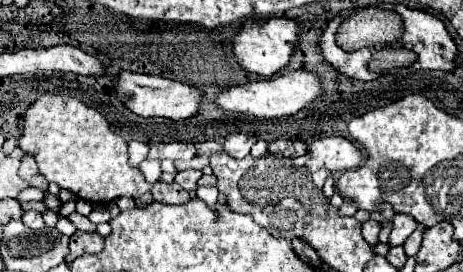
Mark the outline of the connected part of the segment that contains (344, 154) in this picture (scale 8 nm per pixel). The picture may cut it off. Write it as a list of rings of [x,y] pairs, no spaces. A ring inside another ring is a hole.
[[[323,137],[309,145],[307,169],[317,171],[321,167],[333,171],[345,171],[361,165],[361,151],[345,137]]]

